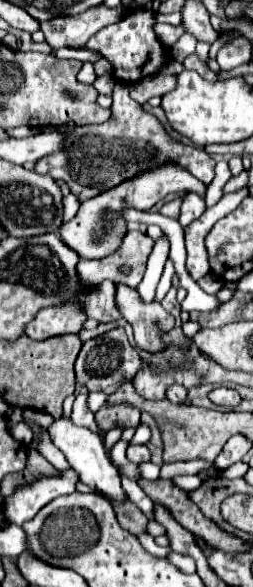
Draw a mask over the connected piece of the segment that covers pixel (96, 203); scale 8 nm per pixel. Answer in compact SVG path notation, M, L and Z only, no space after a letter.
M167 163L167 167L155 167L155 171L143 171L143 175L135 175L135 179L127 179L127 183L119 183L119 187L111 187L101 195L83 201L77 215L59 227L59 235L73 251L79 253L79 257L101 259L113 253L121 245L121 239L125 235L125 221L121 219L123 207L153 209L153 205L169 193L181 191L181 189L201 193L205 191L203 187L205 185L199 179L195 179L177 163Z

